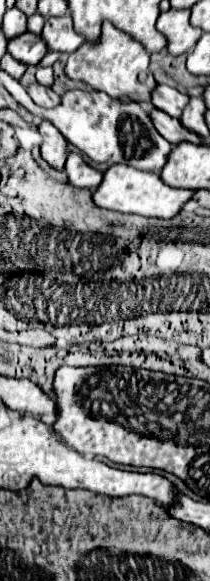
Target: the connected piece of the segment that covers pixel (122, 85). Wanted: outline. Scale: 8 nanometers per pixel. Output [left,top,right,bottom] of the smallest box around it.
[64,20,156,102]

